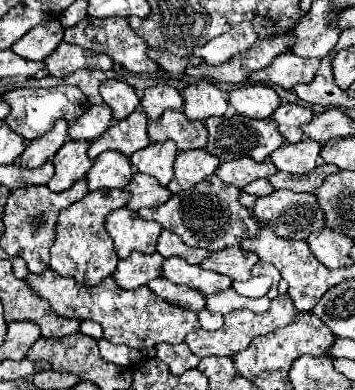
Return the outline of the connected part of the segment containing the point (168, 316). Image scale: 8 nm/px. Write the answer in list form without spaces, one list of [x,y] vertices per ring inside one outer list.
[[[46,270],[44,274],[28,274],[26,282],[30,290],[34,290],[34,294],[50,302],[56,314],[74,320],[96,320],[104,328],[104,338],[112,344],[124,344],[138,350],[156,346],[158,342],[180,344],[184,342],[188,332],[200,328],[198,318],[194,318],[194,312],[164,302],[154,292],[150,292],[148,286],[122,290],[112,278],[104,278],[102,284],[86,288],[78,286],[72,278],[58,276],[52,270]]]

